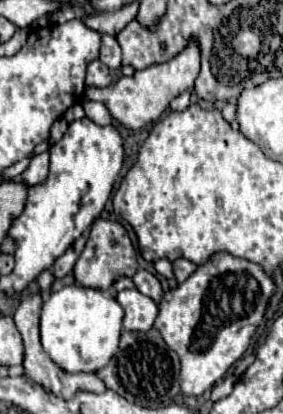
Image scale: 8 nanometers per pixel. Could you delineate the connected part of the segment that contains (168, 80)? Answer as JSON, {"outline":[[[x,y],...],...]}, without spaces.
{"outline":[[[189,38],[187,46],[171,60],[137,70],[135,76],[131,76],[131,78],[123,76],[117,80],[117,84],[107,86],[107,88],[87,86],[83,98],[103,102],[117,122],[125,124],[131,130],[137,130],[137,128],[143,128],[143,126],[159,120],[159,116],[169,108],[169,102],[195,84],[195,80],[199,76],[199,68],[201,68],[199,42],[197,42],[197,38]]]}

